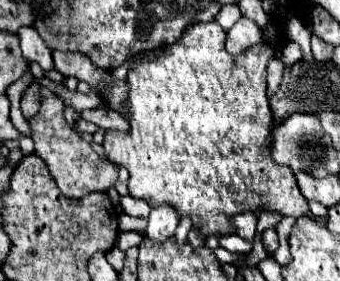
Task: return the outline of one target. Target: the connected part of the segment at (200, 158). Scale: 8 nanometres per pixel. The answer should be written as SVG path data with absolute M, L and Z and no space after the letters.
M217 21L191 23L183 31L183 35L173 43L173 47L157 49L157 55L153 59L143 57L143 55L133 57L131 59L131 69L127 73L129 95L127 95L127 101L123 103L129 109L129 117L127 117L129 131L109 129L109 131L105 131L105 141L103 141L103 149L105 149L107 159L123 165L129 171L129 193L131 193L131 197L143 199L151 207L157 207L163 201L173 203L177 207L177 211L181 211L181 215L191 215L193 217L193 227L197 227L203 233L203 237L233 233L229 217L235 215L235 213L243 213L243 211L257 211L259 207L267 209L267 211L277 211L281 215L291 215L291 217L307 215L309 213L307 199L301 195L301 191L297 191L297 181L295 181L293 171L289 167L285 167L285 165L277 165L271 159L271 151L269 151L273 115L271 115L271 107L269 107L269 99L267 99L265 89L267 89L267 63L271 61L271 57L275 57L275 49L271 49L269 45L251 47L251 71L235 73L235 57L231 53L227 53L227 49L225 49L225 31Z

